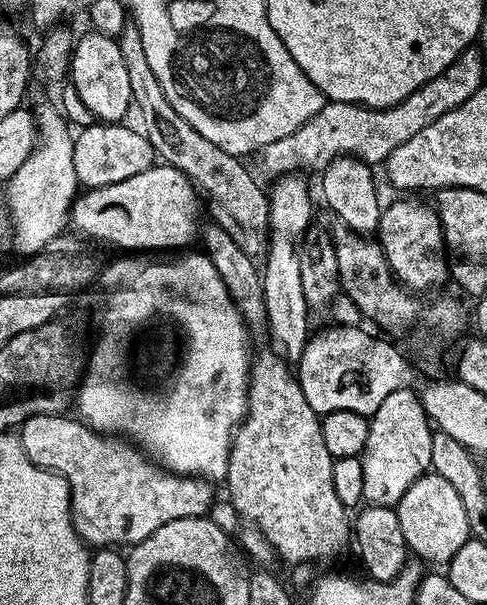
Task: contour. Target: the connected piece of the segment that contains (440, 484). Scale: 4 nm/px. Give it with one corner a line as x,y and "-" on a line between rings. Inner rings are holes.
432,470
407,486
407,494
399,498
395,509
408,551
426,565
448,565
449,560
459,554
459,546
463,546
471,538
467,514
463,511
462,500
459,499
459,490
454,490
447,478

